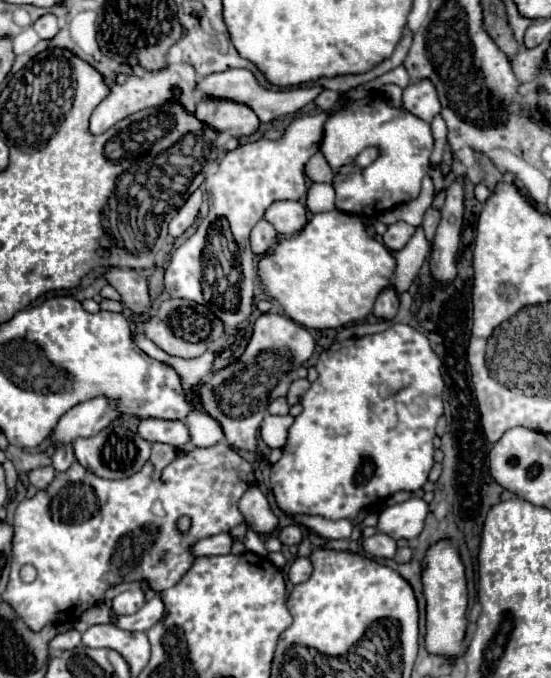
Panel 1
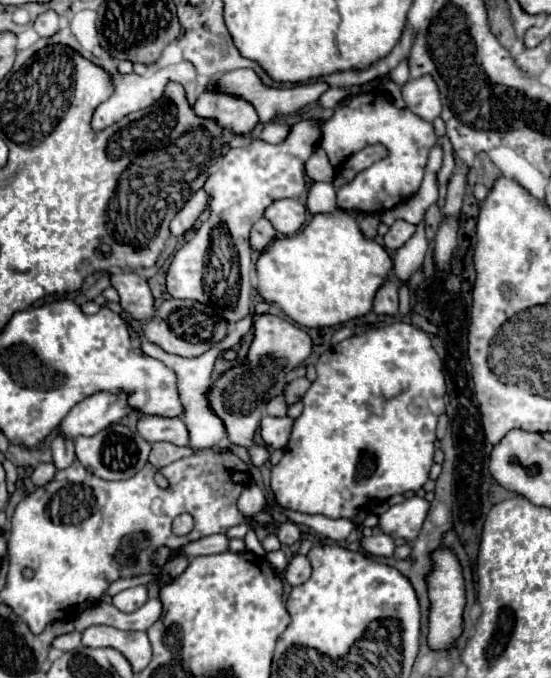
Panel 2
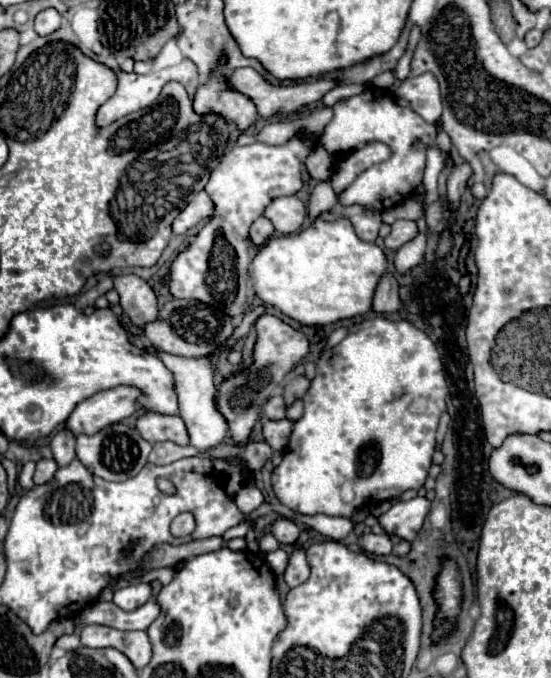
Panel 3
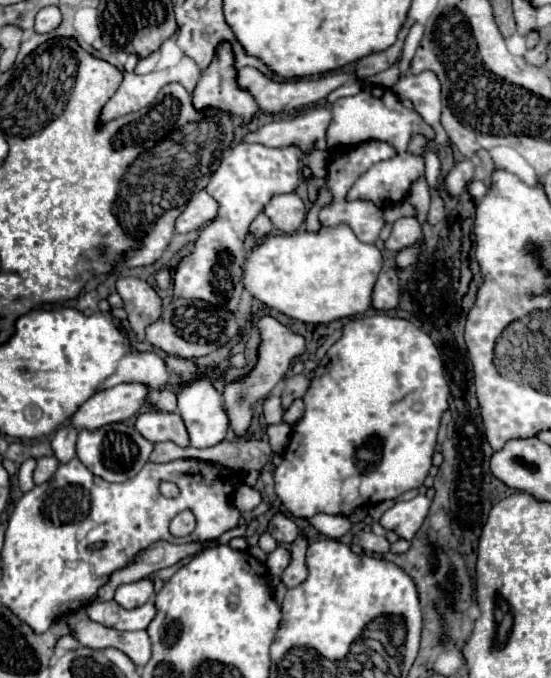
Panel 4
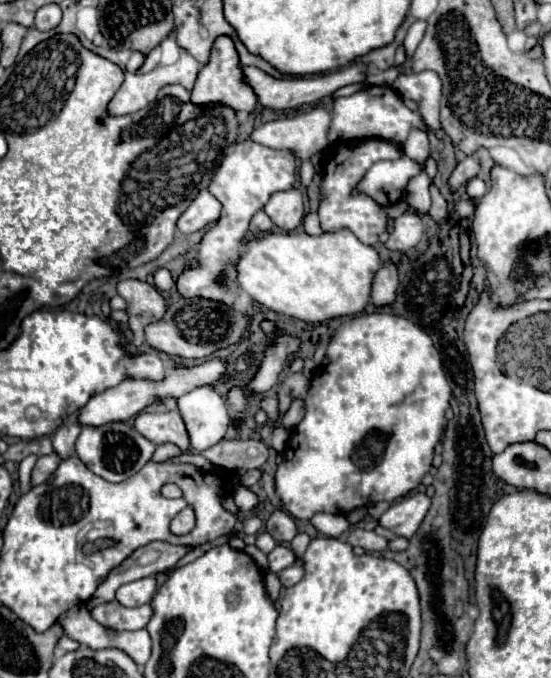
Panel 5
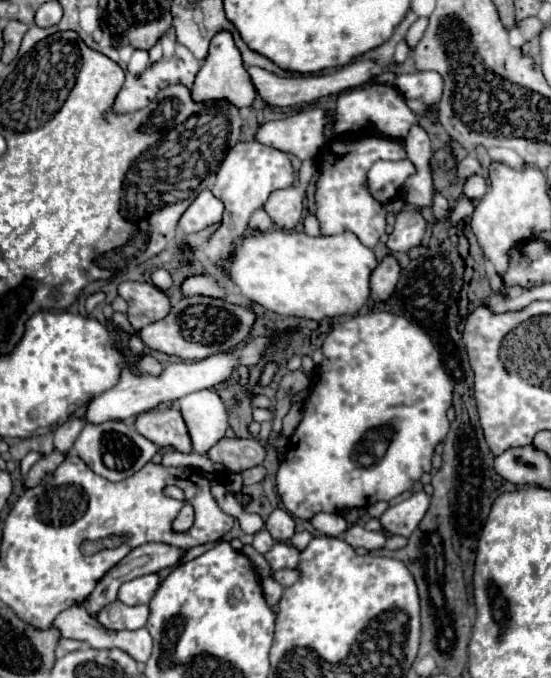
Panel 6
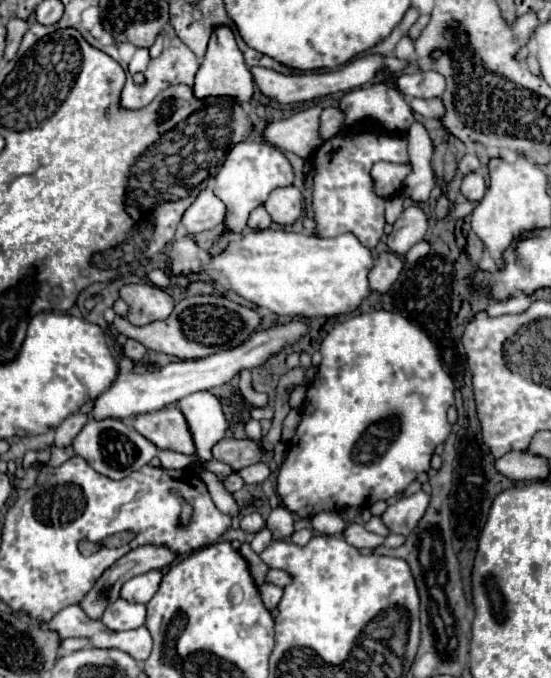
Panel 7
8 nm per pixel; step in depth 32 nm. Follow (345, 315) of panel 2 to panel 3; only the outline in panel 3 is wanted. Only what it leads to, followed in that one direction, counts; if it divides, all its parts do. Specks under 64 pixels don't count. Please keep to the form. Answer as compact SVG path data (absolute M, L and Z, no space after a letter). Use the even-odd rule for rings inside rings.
M318 218L314 226L308 226L302 232L292 236L272 236L266 240L262 248L258 248L256 256L248 268L248 282L254 294L268 306L278 308L282 314L298 320L306 326L326 326L344 318L362 316L372 308L374 288L380 276L386 270L386 256L384 252L370 242L362 242L352 224L348 220L324 222Z

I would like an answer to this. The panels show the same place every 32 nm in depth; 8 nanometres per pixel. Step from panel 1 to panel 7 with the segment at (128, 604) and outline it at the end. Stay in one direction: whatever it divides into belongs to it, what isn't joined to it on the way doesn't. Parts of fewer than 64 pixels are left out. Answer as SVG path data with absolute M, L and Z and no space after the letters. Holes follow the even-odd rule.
M152 570L152 572L146 572L146 574L140 574L140 576L134 576L132 580L128 580L124 586L122 586L122 592L120 596L128 602L140 602L140 604L146 604L154 594L156 590L160 588L160 582L162 582L162 570Z

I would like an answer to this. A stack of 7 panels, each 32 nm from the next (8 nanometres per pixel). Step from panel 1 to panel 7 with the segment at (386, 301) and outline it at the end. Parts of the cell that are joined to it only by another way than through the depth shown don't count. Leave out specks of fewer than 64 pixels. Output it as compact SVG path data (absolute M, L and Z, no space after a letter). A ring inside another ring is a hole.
M380 252L374 268L368 274L370 288L376 292L388 292L396 282L402 266L404 266L402 258L398 258L394 252Z

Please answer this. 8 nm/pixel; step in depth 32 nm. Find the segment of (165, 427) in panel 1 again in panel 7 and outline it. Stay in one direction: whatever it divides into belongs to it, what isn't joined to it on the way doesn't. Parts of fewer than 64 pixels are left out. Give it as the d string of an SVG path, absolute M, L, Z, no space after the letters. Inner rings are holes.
M168 406L158 412L138 414L134 418L134 428L158 450L174 450L186 456L196 454L188 422L176 406Z

